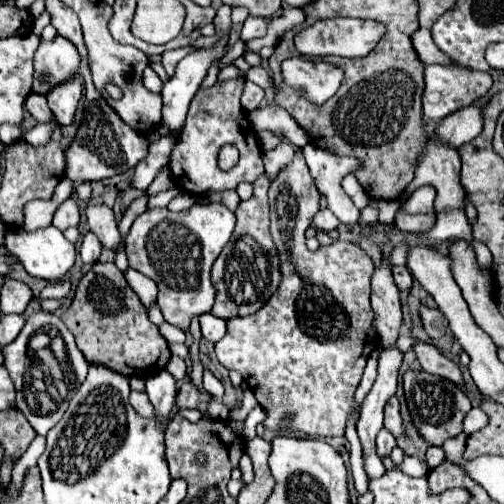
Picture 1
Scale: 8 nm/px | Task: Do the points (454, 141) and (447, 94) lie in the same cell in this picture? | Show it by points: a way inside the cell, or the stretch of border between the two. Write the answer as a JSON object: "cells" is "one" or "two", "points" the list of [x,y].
{"cells":"two","points":[[434,126],[447,117],[447,115],[474,104]]}

